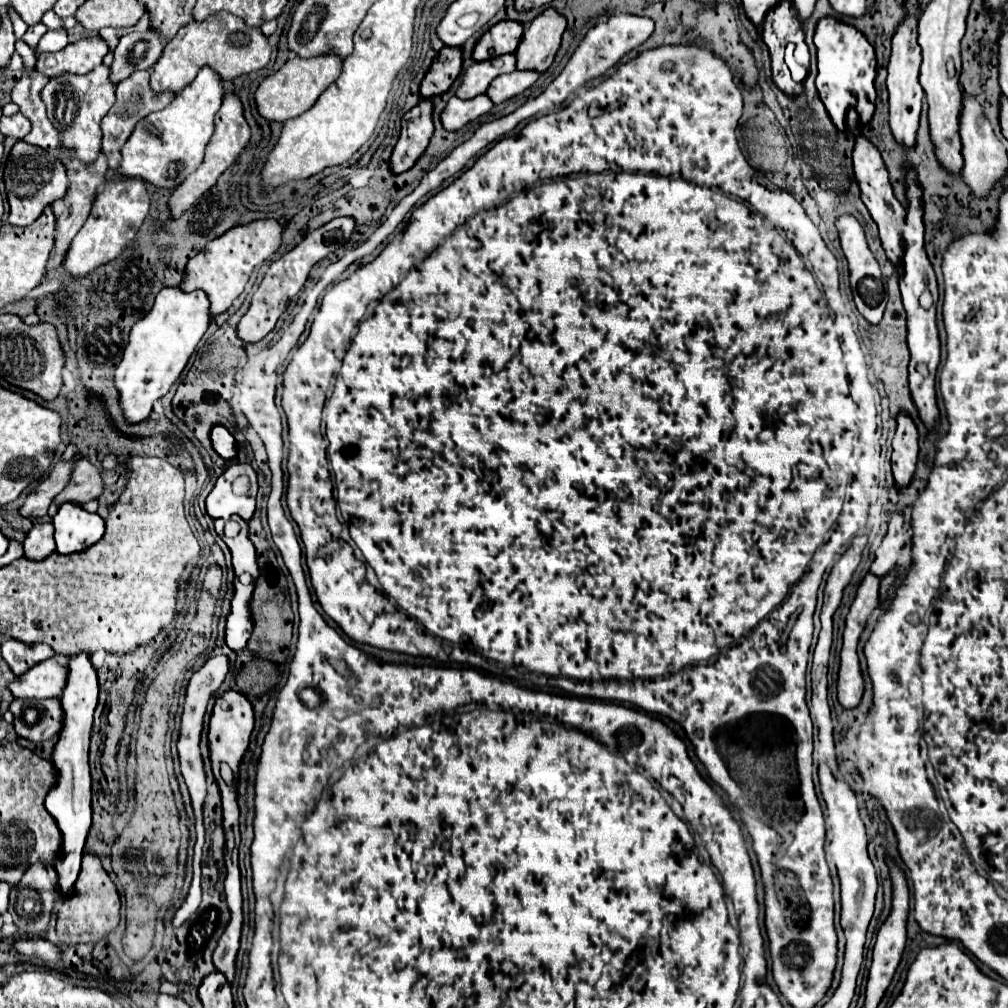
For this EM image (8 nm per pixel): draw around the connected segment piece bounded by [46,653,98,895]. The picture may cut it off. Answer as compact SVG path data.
M74 655L70 657L70 673L66 689L60 697L64 707L64 727L54 747L52 763L58 771L58 781L54 789L46 797L46 809L56 819L62 831L62 857L58 869L58 885L64 895L68 895L74 887L74 881L80 873L80 859L84 853L84 841L92 825L92 809L90 809L90 769L88 769L88 745L90 745L90 727L92 715L98 703L98 679L96 671L92 669L88 655Z

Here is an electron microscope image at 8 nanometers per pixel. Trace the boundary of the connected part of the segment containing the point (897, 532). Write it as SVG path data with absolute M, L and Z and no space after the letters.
M894 513L892 519L890 519L890 525L888 525L888 533L886 533L882 545L878 547L876 559L874 559L872 569L870 569L870 573L876 575L878 579L888 575L896 567L902 545L904 545L902 531L904 531L904 519L902 519L900 513Z

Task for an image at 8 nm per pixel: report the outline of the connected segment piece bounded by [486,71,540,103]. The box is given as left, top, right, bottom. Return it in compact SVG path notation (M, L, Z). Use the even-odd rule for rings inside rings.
M514 71L504 77L496 77L496 81L492 81L492 85L488 87L486 95L494 103L502 103L502 101L526 91L538 77L540 77L538 71Z

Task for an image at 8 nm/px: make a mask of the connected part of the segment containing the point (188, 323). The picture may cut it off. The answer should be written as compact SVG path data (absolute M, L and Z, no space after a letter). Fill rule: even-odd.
M180 285L164 287L146 313L138 319L130 331L128 345L122 355L122 363L116 369L116 387L120 391L120 405L130 423L144 421L156 399L164 397L172 383L180 377L198 341L210 325L210 301L204 291L184 293Z

